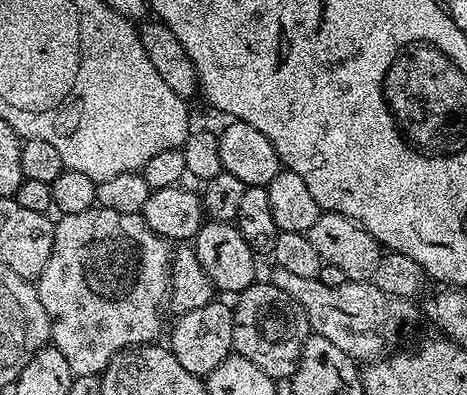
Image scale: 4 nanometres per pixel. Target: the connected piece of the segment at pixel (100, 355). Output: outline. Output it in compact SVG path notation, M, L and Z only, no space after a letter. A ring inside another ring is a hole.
M94 207L82 214L60 216L54 224L54 246L50 258L35 281L36 293L52 327L51 343L62 350L73 377L100 376L119 352L137 344L159 341L160 303L170 292L174 255L169 241L163 240L139 214L118 214L118 210Z

